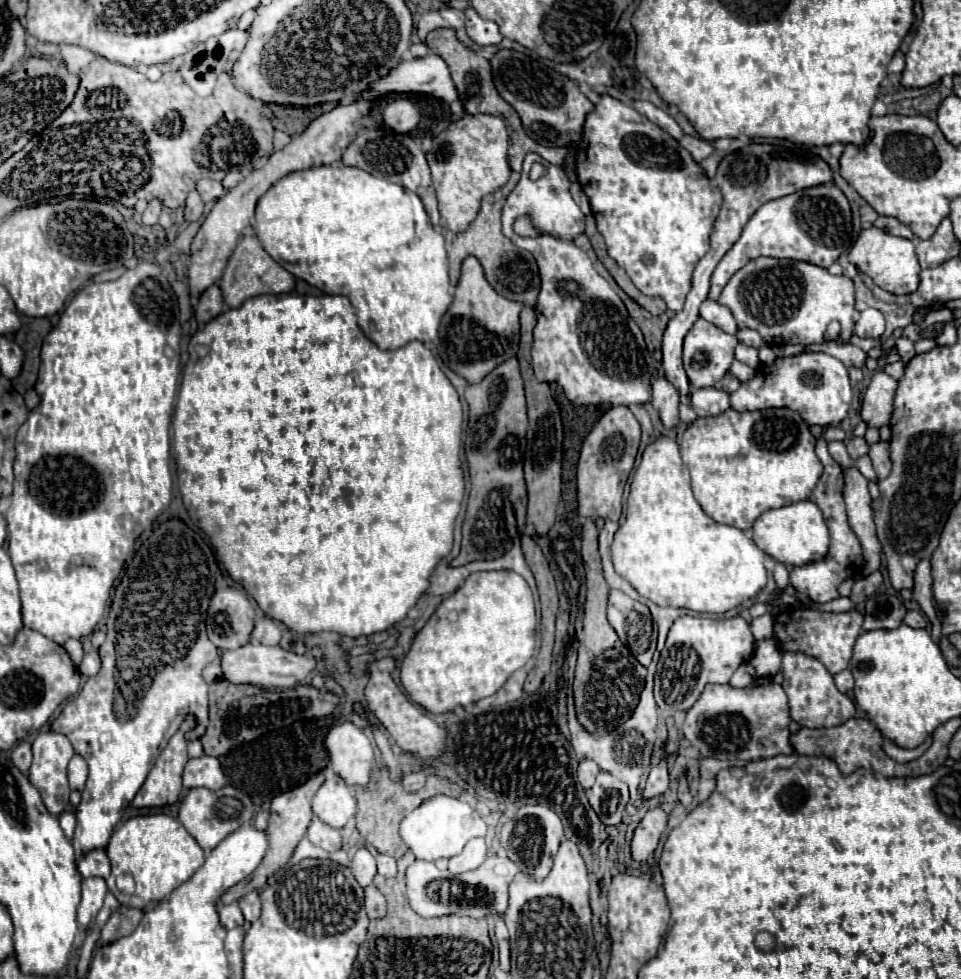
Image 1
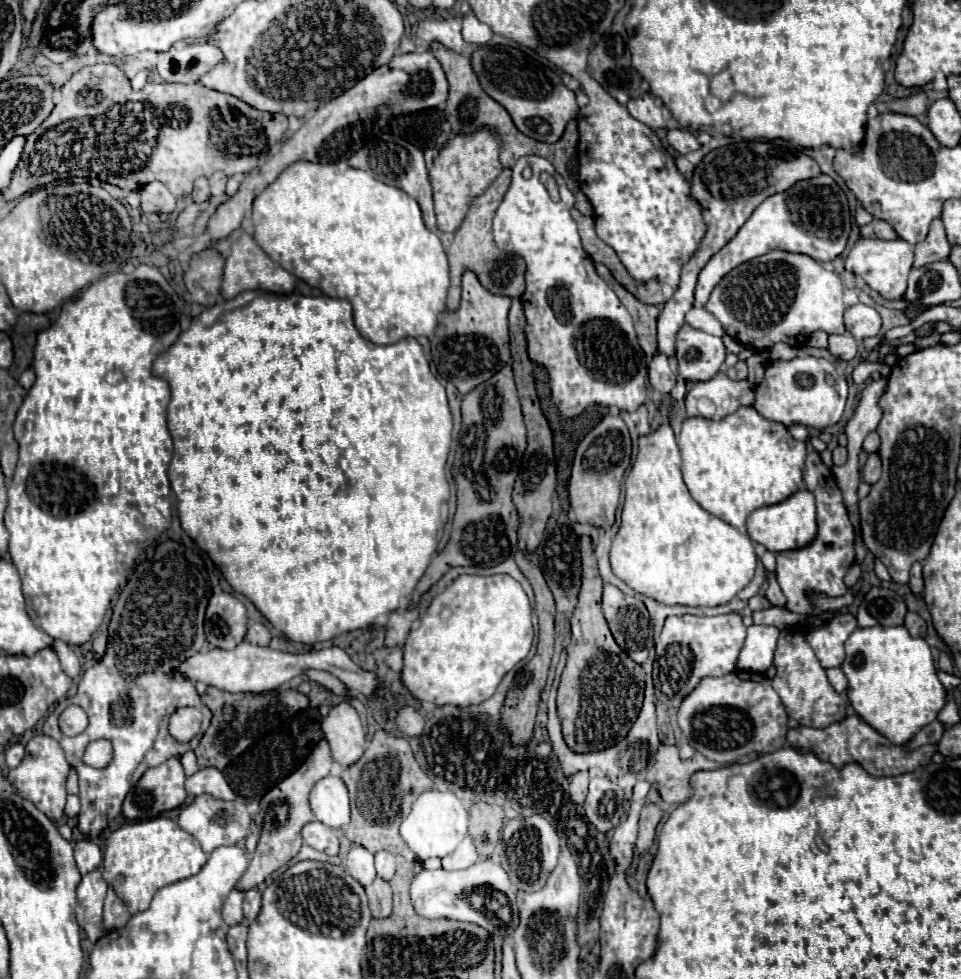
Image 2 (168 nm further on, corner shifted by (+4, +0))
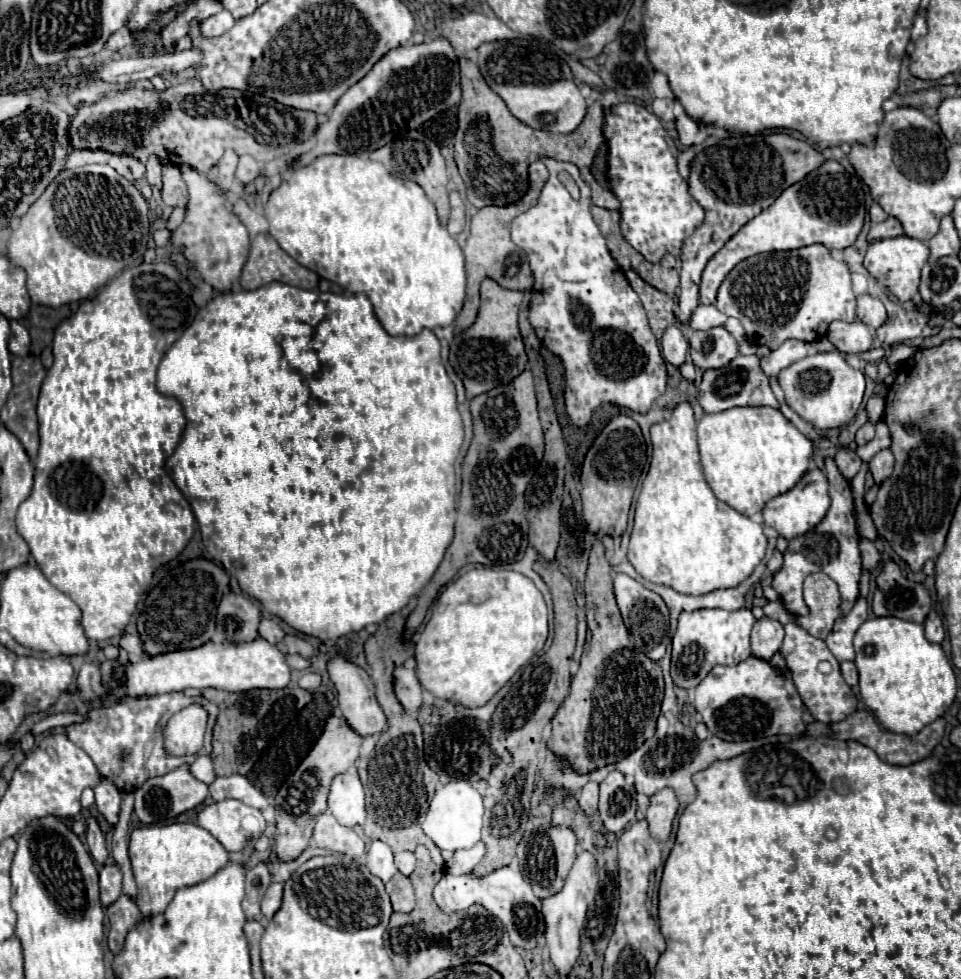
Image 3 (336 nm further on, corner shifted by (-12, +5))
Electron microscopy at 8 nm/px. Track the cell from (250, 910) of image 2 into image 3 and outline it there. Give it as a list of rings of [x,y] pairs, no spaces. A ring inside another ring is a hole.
[[[272,883],[262,899],[262,915],[266,919],[272,919],[272,915],[280,909],[282,905],[282,883]]]

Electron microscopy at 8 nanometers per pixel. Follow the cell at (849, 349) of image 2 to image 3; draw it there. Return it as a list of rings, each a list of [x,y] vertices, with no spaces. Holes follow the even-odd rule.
[[[832,321],[828,327],[830,343],[846,355],[858,355],[872,347],[872,331],[862,321]]]

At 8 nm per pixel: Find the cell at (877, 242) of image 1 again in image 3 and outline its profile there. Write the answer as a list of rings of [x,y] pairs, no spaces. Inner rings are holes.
[[[900,235],[900,237],[892,237],[892,239],[882,239],[882,241],[874,241],[868,247],[864,265],[868,269],[868,273],[882,285],[886,285],[890,289],[890,293],[898,299],[898,301],[910,301],[916,293],[918,293],[918,283],[920,283],[920,271],[928,261],[928,247],[926,243]]]

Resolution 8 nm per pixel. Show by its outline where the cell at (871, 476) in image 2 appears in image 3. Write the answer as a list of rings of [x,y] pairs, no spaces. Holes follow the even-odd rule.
[[[882,449],[870,461],[870,473],[872,473],[876,485],[880,485],[884,479],[888,479],[892,475],[892,469],[894,469],[894,455],[890,449]]]

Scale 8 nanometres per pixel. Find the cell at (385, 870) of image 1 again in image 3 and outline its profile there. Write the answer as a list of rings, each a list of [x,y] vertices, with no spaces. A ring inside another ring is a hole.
[[[402,851],[396,855],[396,867],[404,873],[404,875],[410,875],[414,871],[414,863],[416,863],[416,857],[414,853],[410,851]]]

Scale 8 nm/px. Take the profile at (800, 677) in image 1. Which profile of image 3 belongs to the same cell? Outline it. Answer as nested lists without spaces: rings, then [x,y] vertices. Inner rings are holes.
[[[786,623],[784,631],[786,631],[786,637],[784,637],[780,653],[786,659],[786,665],[792,671],[794,685],[796,685],[802,701],[808,705],[812,717],[822,723],[838,723],[838,721],[846,719],[848,715],[852,715],[858,707],[858,699],[852,693],[852,689],[846,685],[846,681],[842,679],[840,665],[838,665],[836,657],[830,653],[830,649],[826,647],[826,643],[822,639],[812,637],[808,631],[804,631],[802,627],[798,627],[794,623]],[[822,661],[830,663],[830,667],[832,667],[830,673],[822,673],[818,669],[818,665]]]

